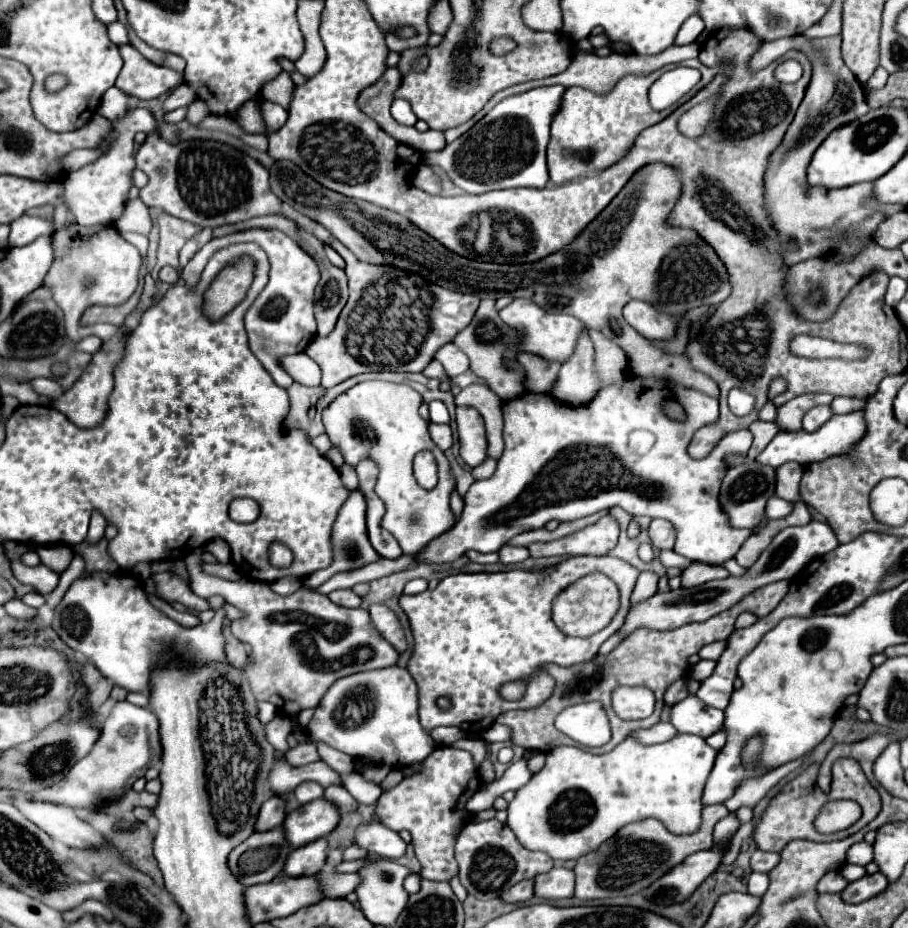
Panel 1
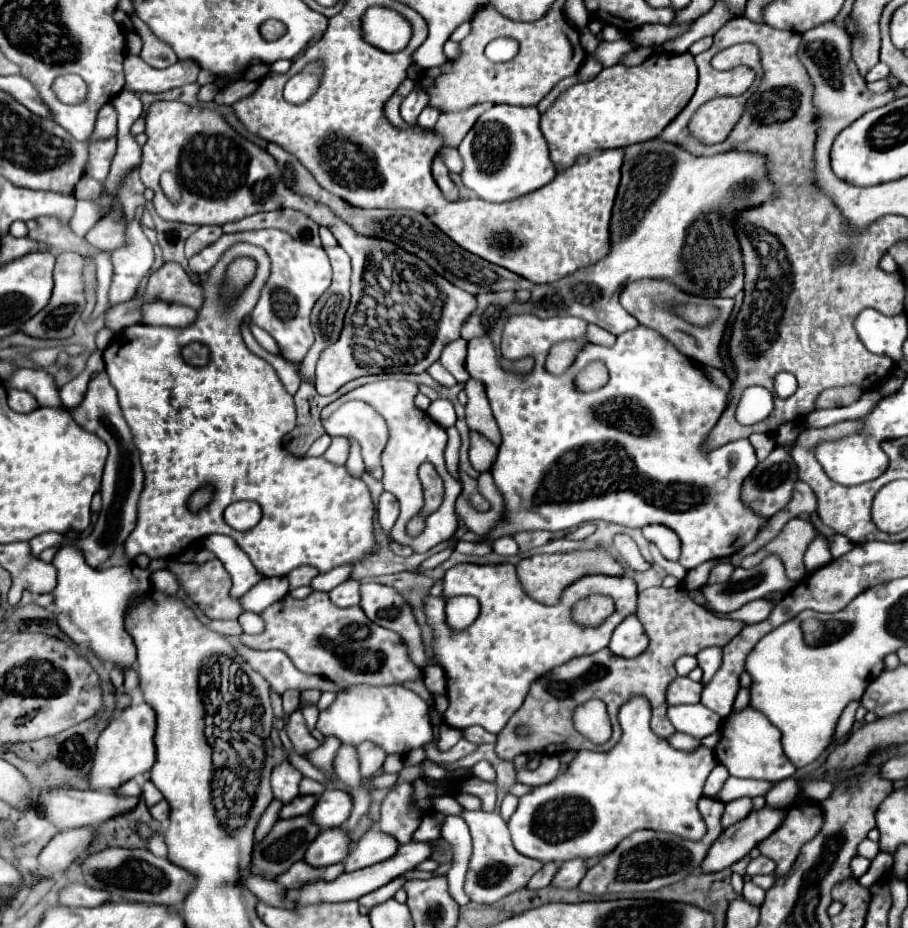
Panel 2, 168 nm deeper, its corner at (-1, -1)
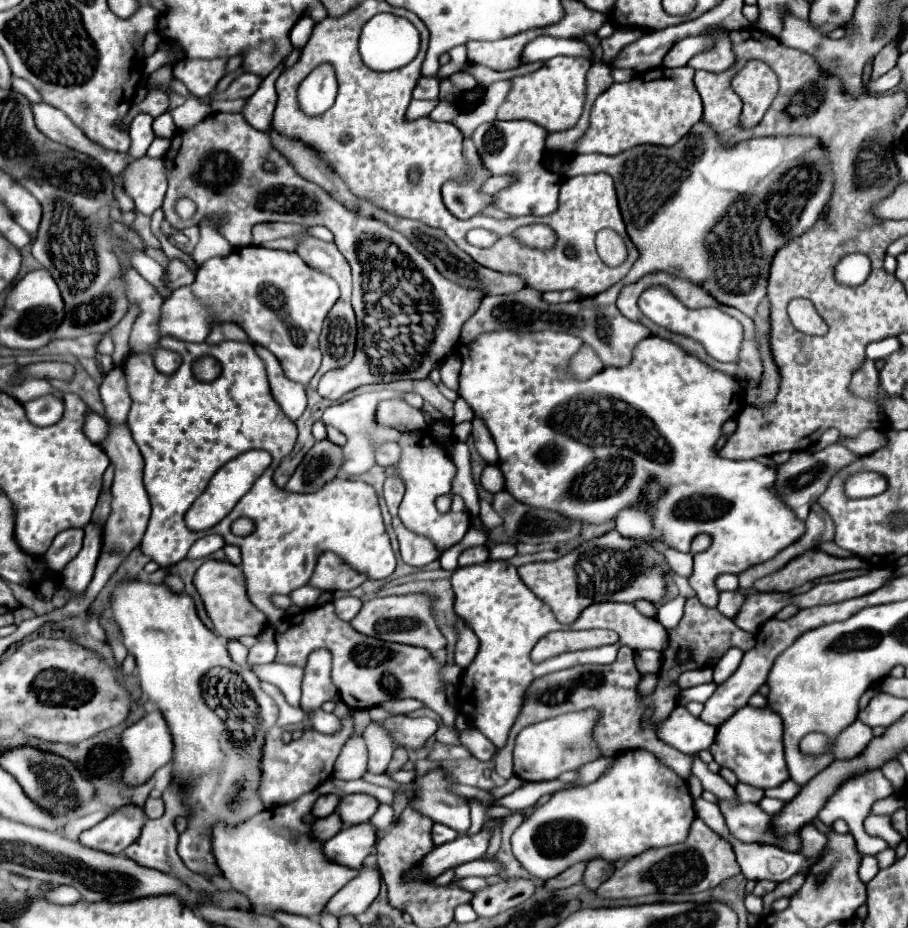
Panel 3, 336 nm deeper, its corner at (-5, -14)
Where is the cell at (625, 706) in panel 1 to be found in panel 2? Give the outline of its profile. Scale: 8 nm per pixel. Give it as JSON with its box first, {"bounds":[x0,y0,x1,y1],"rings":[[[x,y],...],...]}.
{"bounds":[508,695,718,863],"rings":[[[642,695],[628,699],[628,703],[624,703],[624,707],[620,707],[618,713],[618,720],[624,733],[612,751],[608,753],[578,751],[570,761],[570,765],[552,783],[534,787],[530,793],[520,797],[520,803],[508,821],[516,851],[542,863],[550,863],[550,861],[570,861],[574,857],[588,859],[606,855],[624,837],[628,837],[638,829],[656,829],[680,835],[684,839],[702,839],[706,827],[704,819],[700,819],[696,803],[702,797],[702,787],[708,775],[718,765],[716,755],[712,755],[712,749],[704,745],[696,747],[696,751],[678,751],[670,747],[662,737],[654,735],[652,729],[648,727],[651,716],[652,709],[648,699],[644,699]]]}

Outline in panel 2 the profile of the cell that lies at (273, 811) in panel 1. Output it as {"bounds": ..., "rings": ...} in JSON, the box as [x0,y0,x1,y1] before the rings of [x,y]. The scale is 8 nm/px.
{"bounds":[278,795,316,819],"rings":[[[298,795],[298,797],[296,797],[296,799],[292,799],[290,803],[282,805],[282,809],[280,809],[280,813],[278,813],[278,815],[280,815],[280,819],[292,819],[292,817],[308,815],[308,813],[312,811],[314,803],[316,803],[316,797],[312,797],[312,795],[302,797],[302,795]]]}

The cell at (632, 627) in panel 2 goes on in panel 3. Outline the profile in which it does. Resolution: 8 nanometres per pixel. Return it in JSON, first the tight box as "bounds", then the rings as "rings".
{"bounds":[634,650,662,674],"rings":[[[640,650],[640,652],[636,652],[634,660],[636,660],[636,668],[638,668],[640,674],[658,672],[660,666],[662,666],[662,652],[656,652],[656,650]]]}

